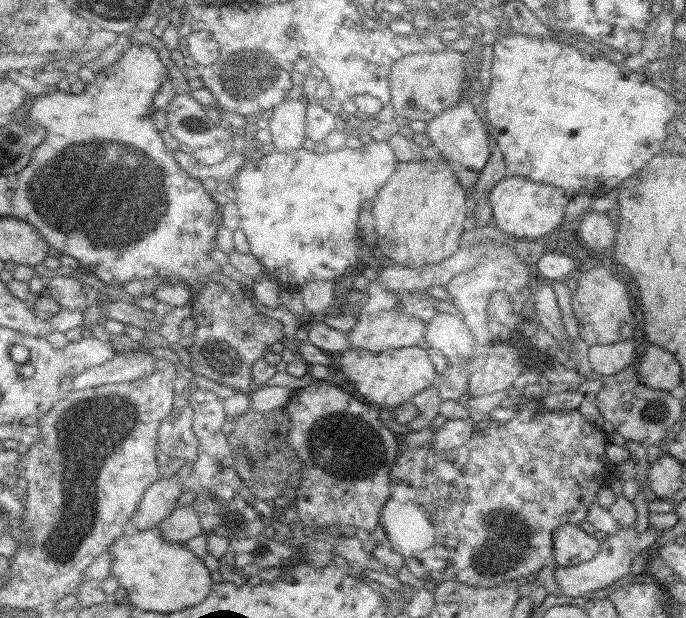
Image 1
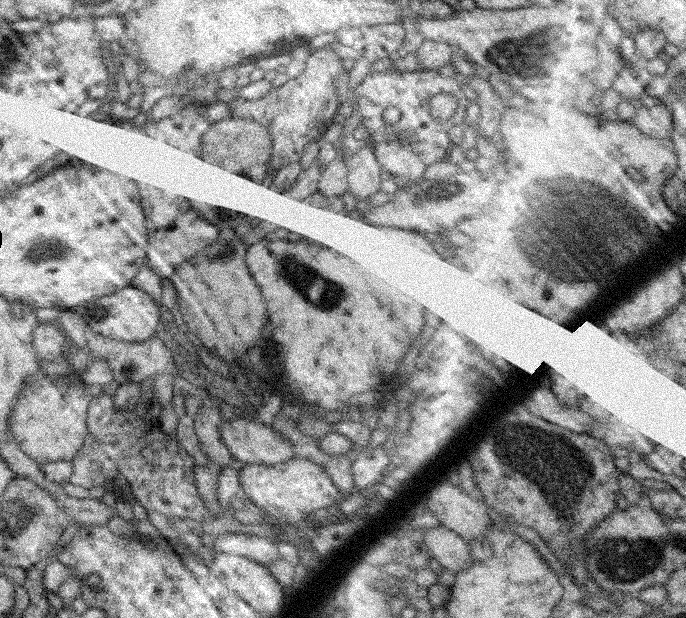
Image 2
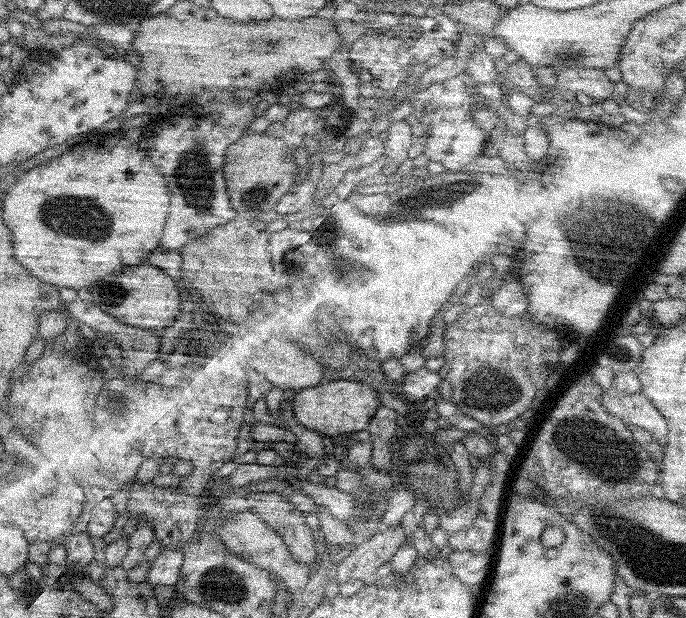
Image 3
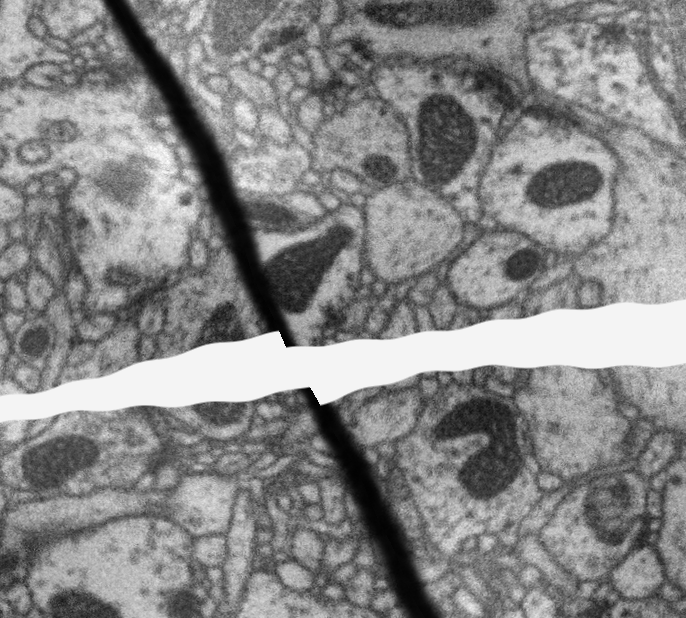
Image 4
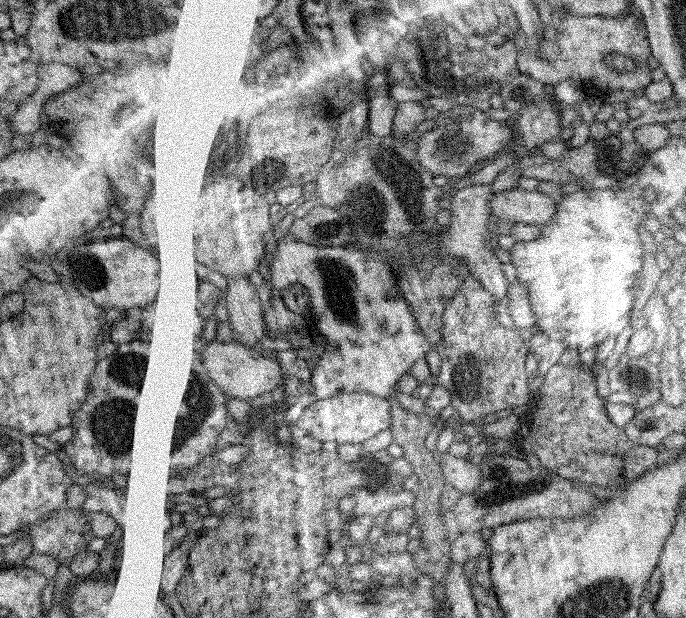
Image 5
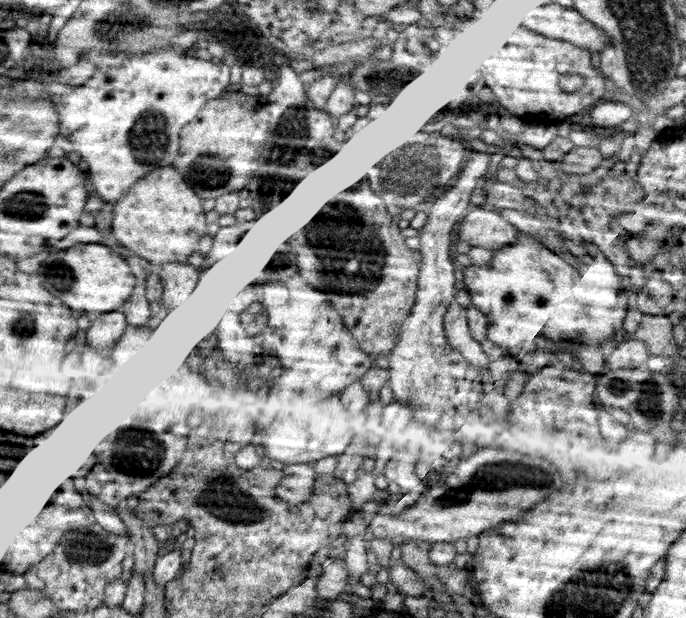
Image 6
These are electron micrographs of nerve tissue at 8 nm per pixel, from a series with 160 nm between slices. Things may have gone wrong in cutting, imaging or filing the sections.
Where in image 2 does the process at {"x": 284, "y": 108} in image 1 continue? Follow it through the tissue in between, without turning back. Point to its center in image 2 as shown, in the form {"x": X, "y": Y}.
{"x": 364, "y": 173}

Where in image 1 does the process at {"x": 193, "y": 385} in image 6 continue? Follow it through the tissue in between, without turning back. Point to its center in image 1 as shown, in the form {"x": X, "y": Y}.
{"x": 392, "y": 330}

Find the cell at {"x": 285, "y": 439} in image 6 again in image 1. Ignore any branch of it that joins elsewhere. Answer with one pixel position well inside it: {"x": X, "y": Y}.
{"x": 390, "y": 379}

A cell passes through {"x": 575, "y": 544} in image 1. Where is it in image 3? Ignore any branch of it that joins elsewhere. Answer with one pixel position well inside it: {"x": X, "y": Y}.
{"x": 164, "y": 571}

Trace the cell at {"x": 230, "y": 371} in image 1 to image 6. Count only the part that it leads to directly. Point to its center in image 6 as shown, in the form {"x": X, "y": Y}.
{"x": 444, "y": 388}

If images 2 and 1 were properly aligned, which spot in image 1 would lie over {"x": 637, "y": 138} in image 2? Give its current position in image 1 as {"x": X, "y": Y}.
{"x": 35, "y": 105}

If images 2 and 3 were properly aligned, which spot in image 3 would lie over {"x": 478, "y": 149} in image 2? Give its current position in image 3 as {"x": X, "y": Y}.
{"x": 511, "y": 143}

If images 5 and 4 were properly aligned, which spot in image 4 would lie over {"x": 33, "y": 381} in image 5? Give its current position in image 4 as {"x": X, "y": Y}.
{"x": 584, "y": 423}

